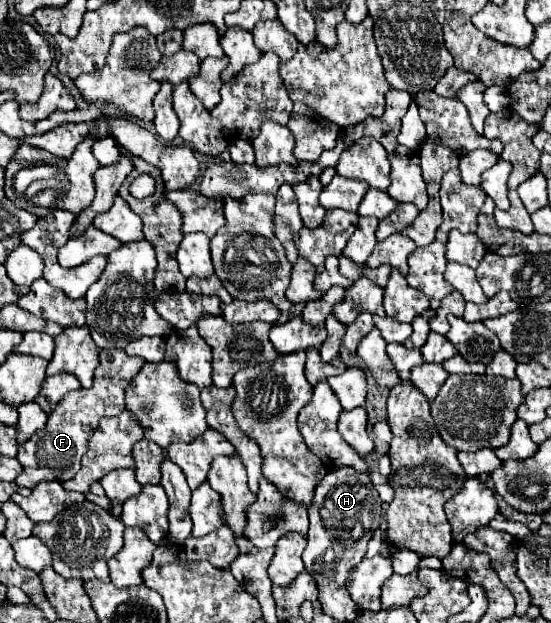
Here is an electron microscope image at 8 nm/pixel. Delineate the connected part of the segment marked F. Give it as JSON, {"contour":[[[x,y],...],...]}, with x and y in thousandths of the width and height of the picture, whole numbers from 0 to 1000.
{"contour":[[[185,560],[181,563],[181,589],[171,602],[171,618],[163,624],[142,624],[123,631],[105,653],[87,666],[87,679],[80,689],[62,695],[54,708],[33,714],[33,740],[44,756],[29,766],[33,782],[54,782],[76,772],[120,772],[134,766],[145,753],[145,740],[160,721],[160,701],[178,689],[189,669],[207,669],[229,653],[229,618],[261,586],[258,573],[236,573],[225,560]]]}

